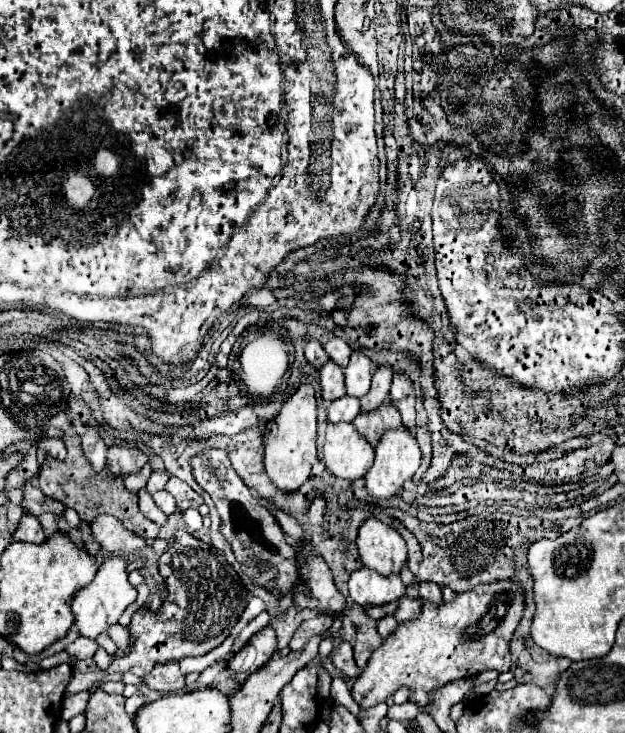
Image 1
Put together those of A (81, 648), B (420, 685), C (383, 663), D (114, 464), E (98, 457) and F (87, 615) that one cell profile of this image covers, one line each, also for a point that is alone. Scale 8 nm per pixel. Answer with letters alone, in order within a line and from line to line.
A
B C
D
E
F

